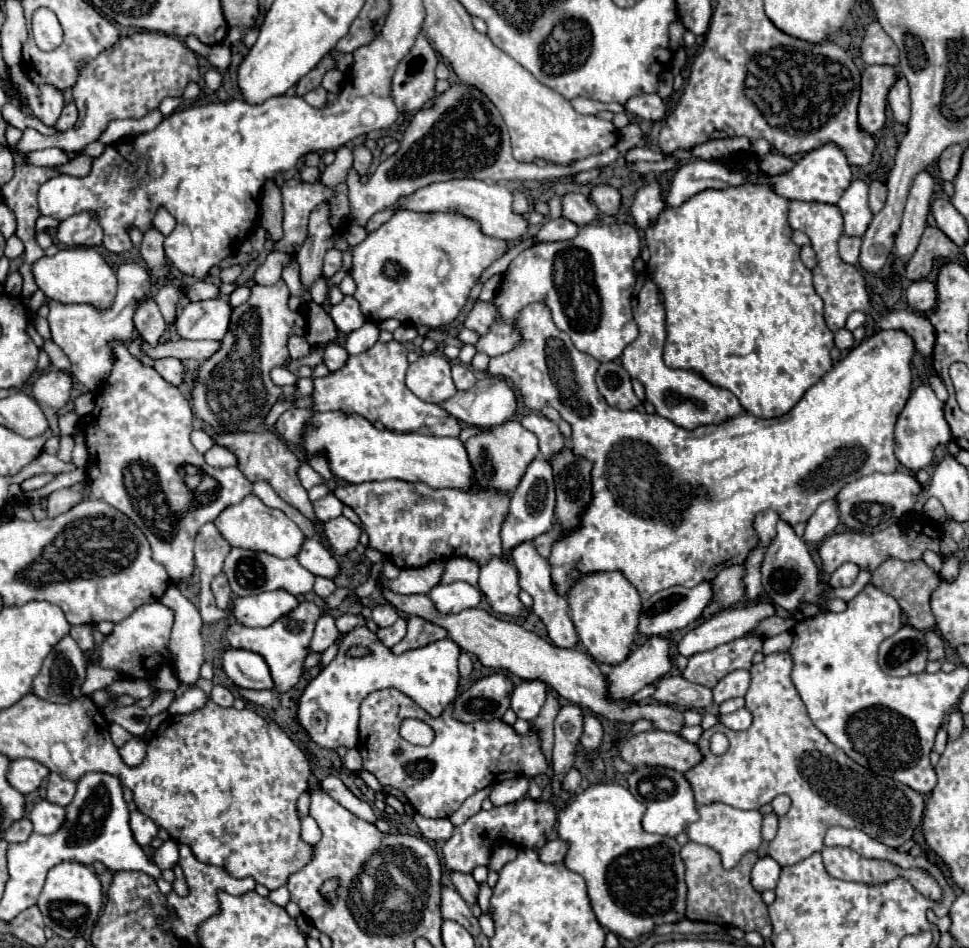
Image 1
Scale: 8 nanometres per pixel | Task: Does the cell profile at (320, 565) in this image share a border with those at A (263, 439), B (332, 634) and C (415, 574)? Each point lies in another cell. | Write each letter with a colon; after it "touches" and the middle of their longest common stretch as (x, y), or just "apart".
A: touches (321, 539)
B: apart
C: apart

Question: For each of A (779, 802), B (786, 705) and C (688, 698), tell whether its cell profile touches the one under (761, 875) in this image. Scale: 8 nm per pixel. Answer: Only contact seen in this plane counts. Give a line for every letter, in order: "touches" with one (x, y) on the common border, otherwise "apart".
A: apart
B: touches (775, 860)
C: apart

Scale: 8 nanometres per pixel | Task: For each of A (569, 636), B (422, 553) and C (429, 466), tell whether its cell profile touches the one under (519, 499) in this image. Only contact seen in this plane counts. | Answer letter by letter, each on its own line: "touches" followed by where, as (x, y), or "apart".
A: touches (517, 545)
B: touches (509, 505)
C: apart

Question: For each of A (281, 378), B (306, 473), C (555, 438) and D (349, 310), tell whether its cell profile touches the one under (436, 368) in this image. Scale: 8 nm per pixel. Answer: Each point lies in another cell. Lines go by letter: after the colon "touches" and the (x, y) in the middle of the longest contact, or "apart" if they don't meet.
A: apart
B: apart
C: apart
D: apart

